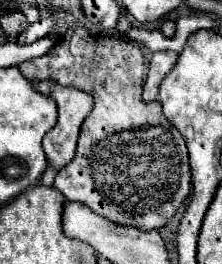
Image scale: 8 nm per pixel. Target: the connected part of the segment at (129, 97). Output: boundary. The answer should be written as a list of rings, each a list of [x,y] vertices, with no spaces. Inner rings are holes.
[[[69,28],[63,40],[59,40],[59,44],[55,44],[45,56],[19,64],[19,70],[33,82],[55,80],[63,86],[75,86],[83,92],[89,90],[95,100],[91,114],[81,126],[75,158],[57,174],[53,188],[57,188],[67,200],[83,202],[95,214],[105,216],[111,222],[135,226],[139,230],[165,226],[191,192],[189,152],[179,130],[163,116],[161,102],[143,102],[141,98],[145,62],[137,44],[115,36],[93,36],[85,28]]]

